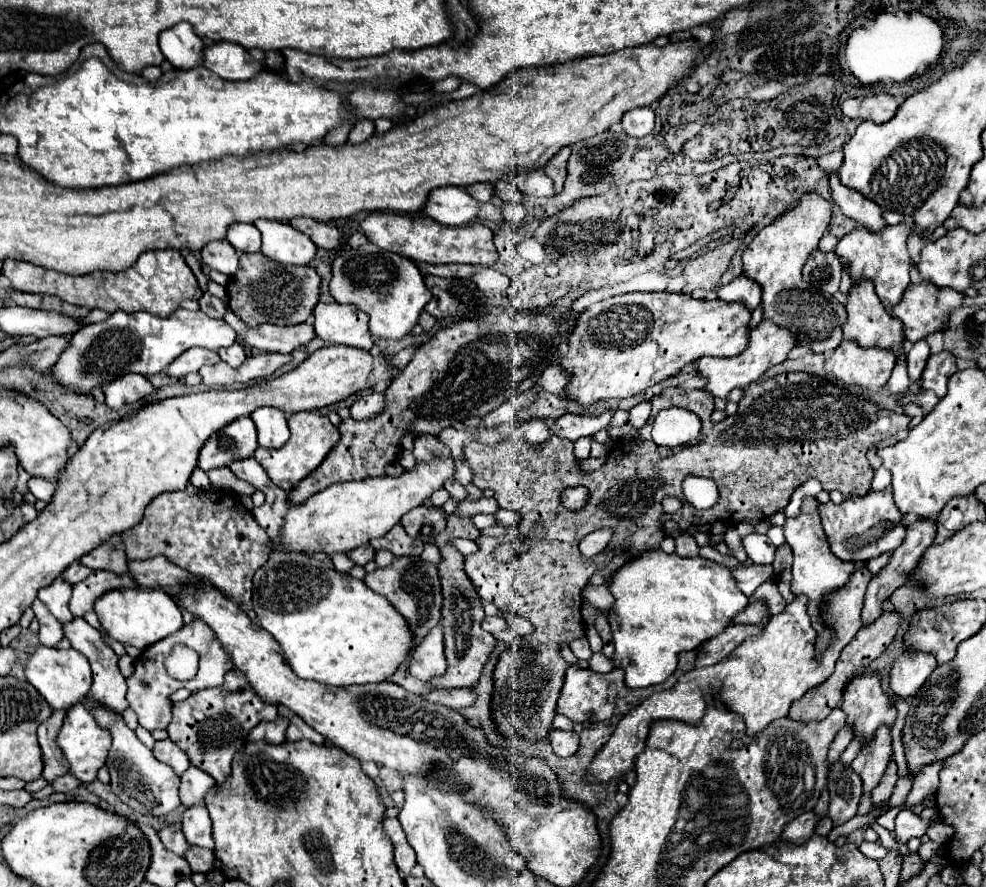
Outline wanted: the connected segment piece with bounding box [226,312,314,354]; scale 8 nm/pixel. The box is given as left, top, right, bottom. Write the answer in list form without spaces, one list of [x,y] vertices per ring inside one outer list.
[[[228,312],[226,322],[236,330],[238,340],[248,346],[262,352],[280,352],[290,354],[294,348],[300,348],[308,344],[314,338],[314,326],[312,324],[296,324],[296,326],[274,326],[274,324],[262,324],[262,326],[246,326],[236,314]]]

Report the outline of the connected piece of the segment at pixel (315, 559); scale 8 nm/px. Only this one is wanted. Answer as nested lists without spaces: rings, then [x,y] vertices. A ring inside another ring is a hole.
[[[270,554],[270,560],[254,574],[254,596],[252,596],[252,606],[254,606],[254,612],[258,616],[258,622],[264,630],[268,630],[274,640],[282,646],[282,654],[284,658],[288,660],[288,664],[292,666],[292,670],[300,676],[300,678],[306,678],[306,680],[316,680],[320,684],[326,684],[326,686],[350,686],[350,684],[368,684],[368,682],[382,682],[382,680],[388,680],[396,668],[408,658],[408,652],[412,648],[412,632],[406,624],[406,620],[394,610],[394,606],[382,598],[380,594],[372,592],[362,580],[356,580],[352,578],[350,574],[342,574],[342,572],[336,572],[330,558],[326,554],[314,554],[314,556],[306,556],[306,554]]]

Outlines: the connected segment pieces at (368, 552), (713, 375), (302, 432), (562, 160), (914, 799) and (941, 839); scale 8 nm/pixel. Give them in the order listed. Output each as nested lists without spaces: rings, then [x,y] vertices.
[[[366,544],[366,546],[360,546],[360,548],[356,548],[356,550],[354,550],[354,552],[350,552],[348,556],[350,556],[350,560],[354,560],[354,564],[358,564],[358,566],[364,566],[366,562],[374,560],[374,554],[376,554],[376,550],[374,550],[370,544]]]
[[[762,320],[750,332],[748,346],[746,346],[746,350],[742,354],[732,356],[732,358],[700,358],[700,360],[696,360],[696,372],[706,380],[706,386],[704,386],[706,392],[710,392],[714,398],[724,398],[726,400],[728,394],[734,388],[742,388],[744,390],[752,382],[758,382],[758,378],[768,368],[784,362],[794,344],[796,344],[794,336],[786,328],[776,326],[772,320]]]
[[[315,411],[298,412],[288,416],[288,428],[292,432],[290,440],[278,448],[278,450],[266,450],[266,448],[258,448],[254,452],[254,458],[262,464],[262,468],[266,470],[268,478],[282,490],[290,492],[300,480],[304,480],[310,472],[316,470],[316,466],[322,464],[322,460],[326,458],[326,454],[336,446],[336,442],[340,440],[338,430],[330,424],[330,420],[326,416],[320,416]]]
[[[562,148],[550,164],[546,164],[544,172],[554,180],[554,188],[556,192],[560,192],[564,188],[564,180],[566,180],[566,174],[568,174],[568,158],[570,158],[572,150],[570,148]]]
[[[934,762],[934,764],[924,766],[922,772],[918,772],[914,776],[914,786],[912,786],[904,806],[920,804],[930,792],[938,790],[938,772],[940,772],[940,768],[942,768],[942,762]]]
[[[942,822],[932,824],[926,831],[930,840],[939,844],[946,844],[954,835],[954,828]]]

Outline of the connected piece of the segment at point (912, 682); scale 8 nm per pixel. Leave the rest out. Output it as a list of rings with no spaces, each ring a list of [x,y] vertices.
[[[904,652],[902,658],[898,658],[890,672],[890,688],[892,694],[898,698],[912,698],[926,682],[926,678],[936,668],[936,658],[932,654],[920,654],[920,652]]]

